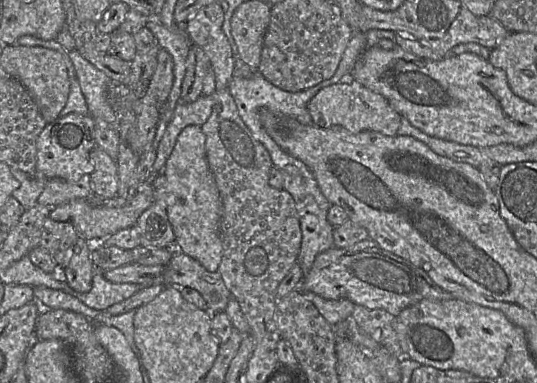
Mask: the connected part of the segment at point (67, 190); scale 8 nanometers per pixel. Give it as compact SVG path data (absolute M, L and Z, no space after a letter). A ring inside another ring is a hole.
M89 175L77 182L68 182L60 178L47 179L44 191L38 198L38 204L56 207L74 199L90 199L94 196Z

